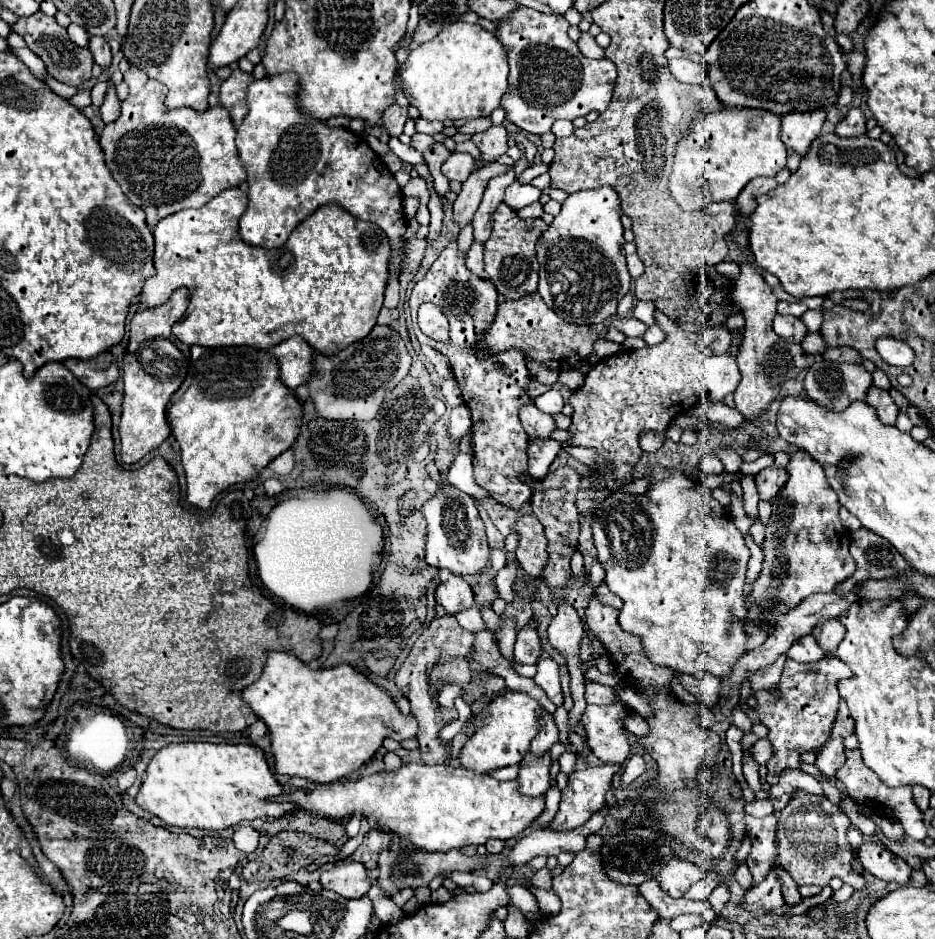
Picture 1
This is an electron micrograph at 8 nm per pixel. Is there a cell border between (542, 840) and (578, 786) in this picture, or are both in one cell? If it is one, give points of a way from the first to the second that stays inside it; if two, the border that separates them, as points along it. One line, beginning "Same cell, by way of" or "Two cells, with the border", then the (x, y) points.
Two cells, with the border (549, 828), (556, 832), (572, 831), (587, 823), (593, 816), (593, 813), (603, 810)

